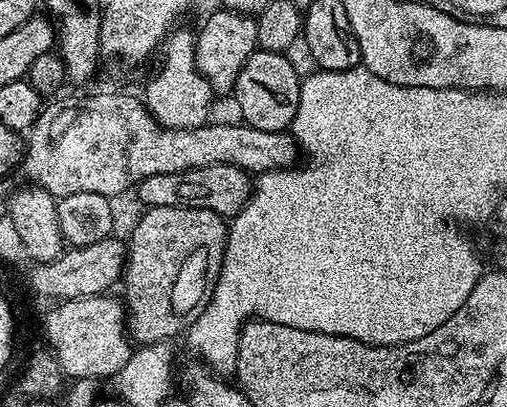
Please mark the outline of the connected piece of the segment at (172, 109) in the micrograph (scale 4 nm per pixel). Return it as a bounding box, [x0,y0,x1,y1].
[146,31,216,128]

